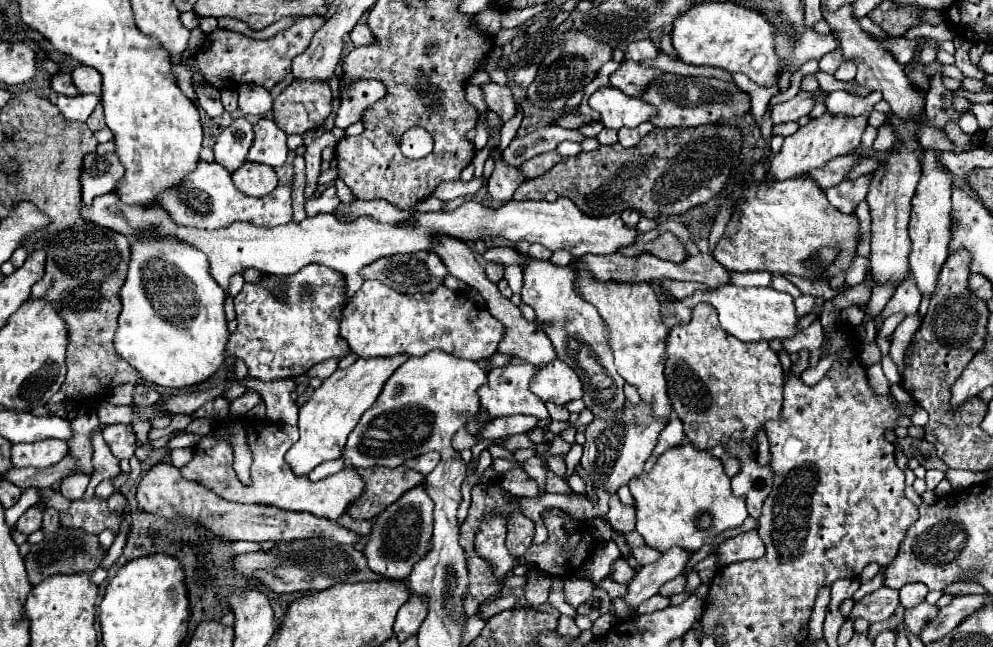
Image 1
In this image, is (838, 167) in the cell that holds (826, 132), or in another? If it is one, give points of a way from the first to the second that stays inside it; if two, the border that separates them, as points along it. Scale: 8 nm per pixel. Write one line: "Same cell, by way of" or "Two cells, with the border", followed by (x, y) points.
Two cells, with the border (808, 175), (811, 170), (823, 169), (823, 166), (826, 166), (827, 162), (830, 162), (833, 158), (854, 153)

